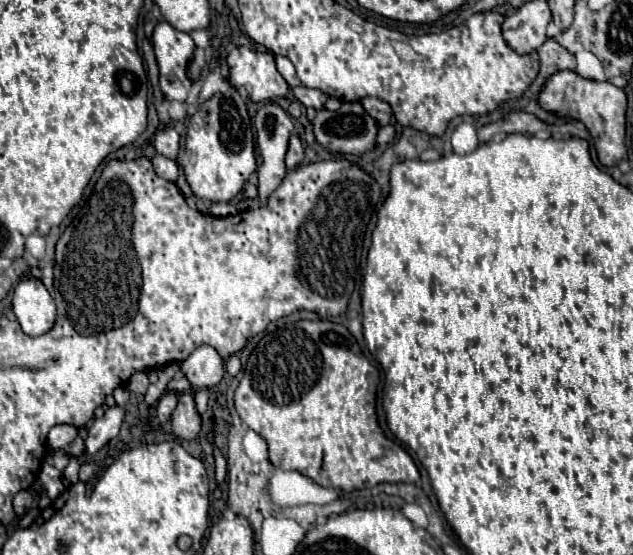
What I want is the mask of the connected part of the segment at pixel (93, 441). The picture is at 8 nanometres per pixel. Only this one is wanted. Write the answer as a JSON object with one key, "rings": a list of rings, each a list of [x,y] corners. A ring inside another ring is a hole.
{"rings":[[[107,407],[105,415],[97,421],[93,421],[87,429],[85,437],[85,455],[95,455],[105,443],[115,439],[119,435],[121,423],[123,423],[123,409],[121,407]]]}

